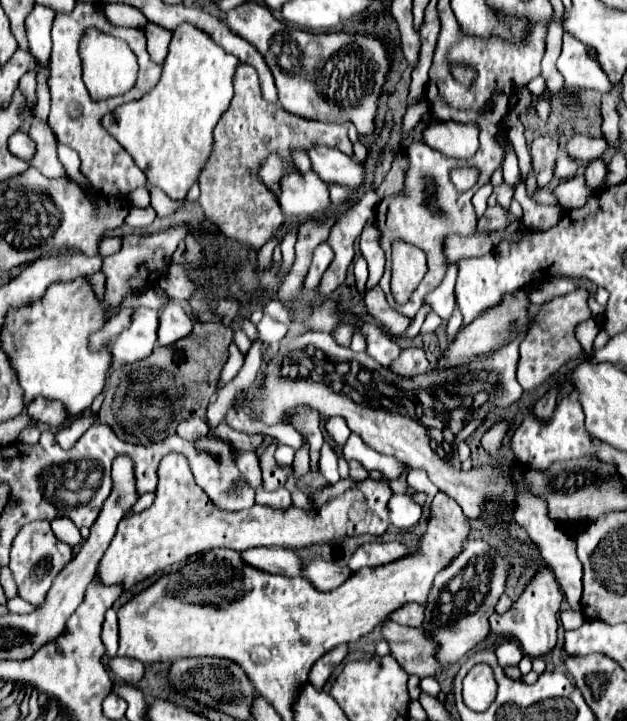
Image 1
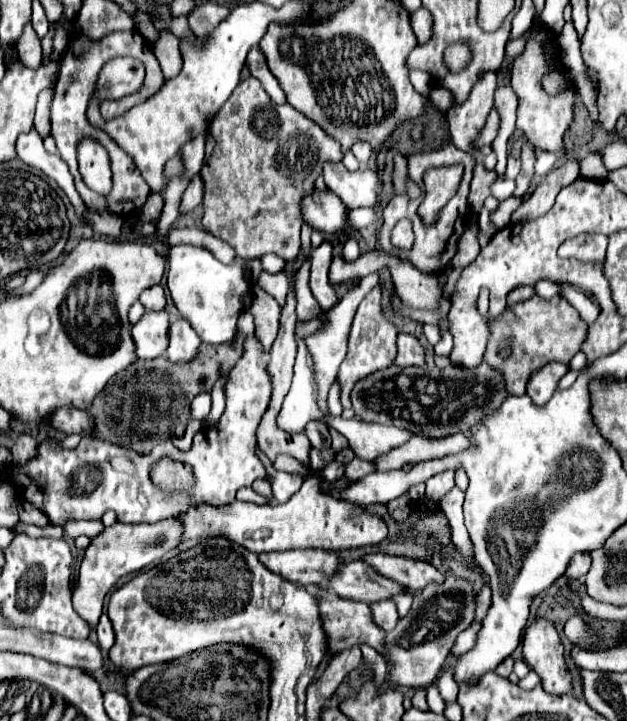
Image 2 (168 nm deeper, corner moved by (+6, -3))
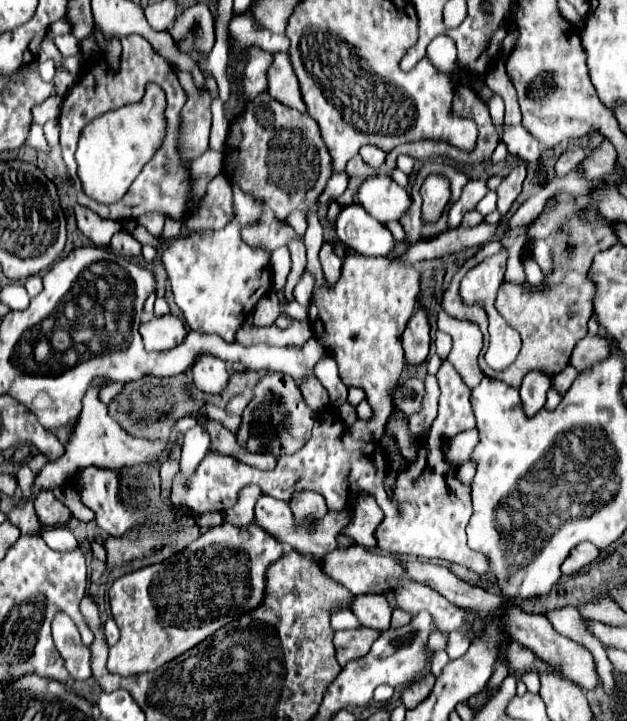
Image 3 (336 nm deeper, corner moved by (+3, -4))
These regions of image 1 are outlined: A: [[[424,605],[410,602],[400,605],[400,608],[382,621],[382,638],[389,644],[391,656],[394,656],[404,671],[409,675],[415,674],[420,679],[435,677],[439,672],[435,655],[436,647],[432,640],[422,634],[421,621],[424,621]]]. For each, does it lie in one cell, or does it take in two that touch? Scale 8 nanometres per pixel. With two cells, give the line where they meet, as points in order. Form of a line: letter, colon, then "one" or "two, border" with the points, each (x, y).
A: two, border (388, 618), (402, 625), (420, 627)

